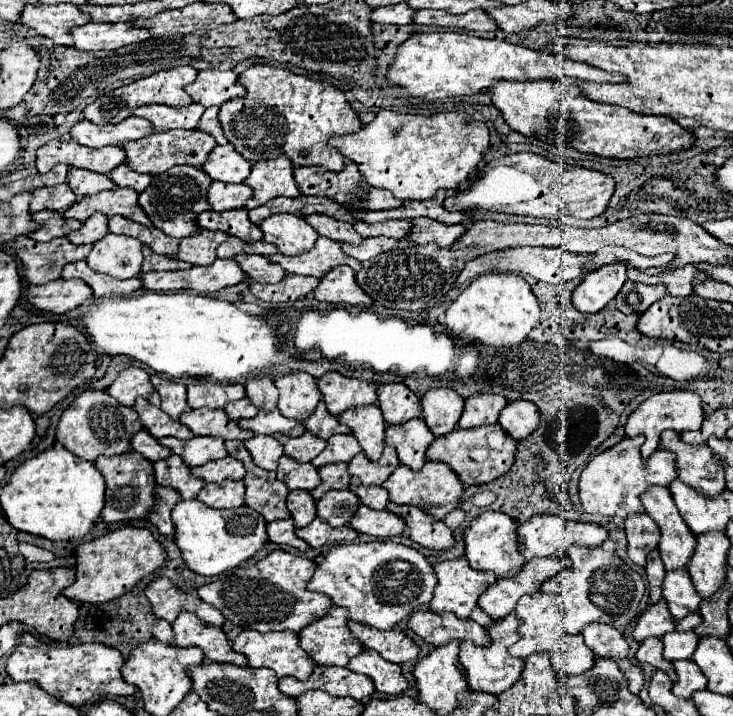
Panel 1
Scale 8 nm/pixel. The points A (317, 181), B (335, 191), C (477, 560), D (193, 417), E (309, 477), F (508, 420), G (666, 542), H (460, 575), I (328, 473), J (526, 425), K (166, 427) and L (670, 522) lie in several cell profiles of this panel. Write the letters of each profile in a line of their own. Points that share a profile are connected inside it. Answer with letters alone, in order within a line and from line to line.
A B
C
D
E
F J
G L
H
I
K

